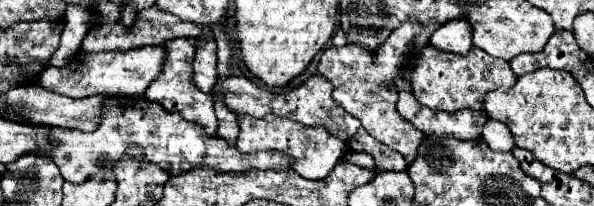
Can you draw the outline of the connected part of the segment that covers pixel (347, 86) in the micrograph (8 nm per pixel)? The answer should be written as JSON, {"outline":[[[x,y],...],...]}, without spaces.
{"outline":[[[402,23],[396,31],[392,31],[392,35],[386,39],[384,45],[380,45],[376,53],[370,53],[360,45],[332,45],[322,53],[318,63],[318,73],[334,85],[334,101],[342,105],[350,115],[354,115],[376,141],[398,151],[406,159],[406,165],[416,159],[416,151],[424,135],[420,135],[420,131],[416,131],[416,127],[404,121],[396,111],[398,95],[394,89],[394,77],[400,73],[406,47],[412,43],[414,35],[420,29],[420,23]]]}

